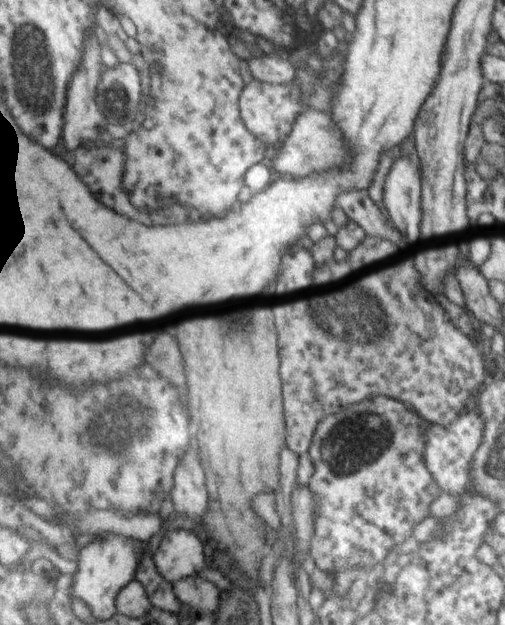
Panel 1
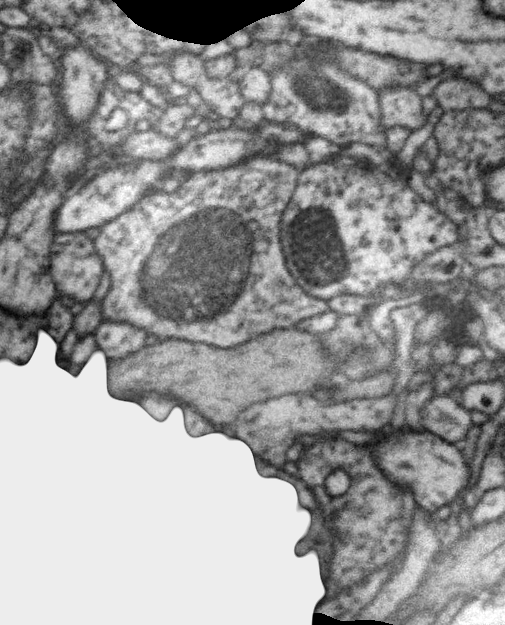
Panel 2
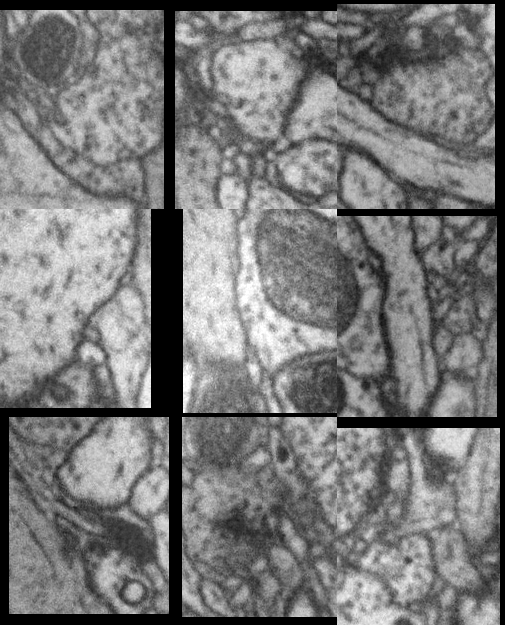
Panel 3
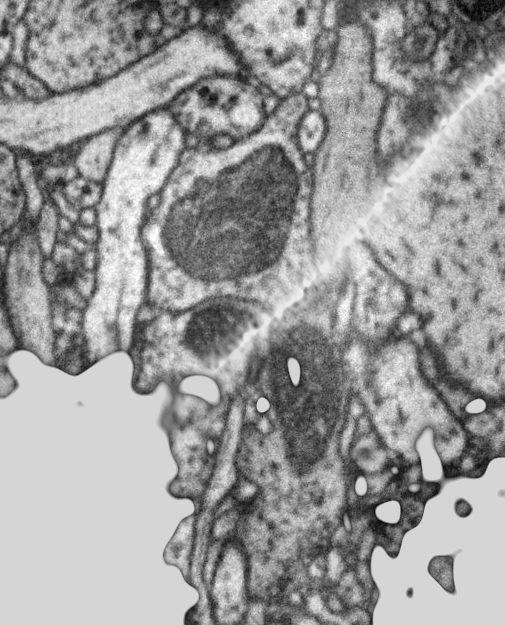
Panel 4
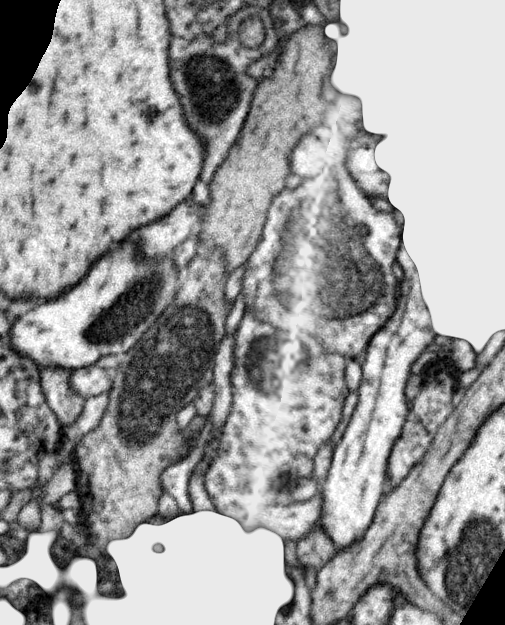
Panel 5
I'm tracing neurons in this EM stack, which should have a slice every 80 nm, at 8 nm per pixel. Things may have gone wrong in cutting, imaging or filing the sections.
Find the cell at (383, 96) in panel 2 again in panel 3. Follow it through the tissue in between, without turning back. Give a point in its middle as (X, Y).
(432, 503)

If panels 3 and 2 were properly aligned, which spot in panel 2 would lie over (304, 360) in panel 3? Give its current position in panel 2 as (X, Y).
(288, 273)

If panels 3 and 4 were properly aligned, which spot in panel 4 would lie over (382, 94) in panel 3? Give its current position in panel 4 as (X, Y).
(139, 39)

